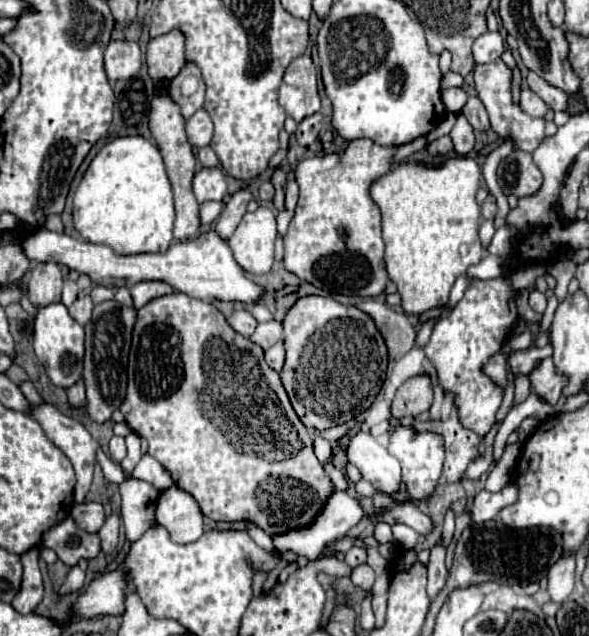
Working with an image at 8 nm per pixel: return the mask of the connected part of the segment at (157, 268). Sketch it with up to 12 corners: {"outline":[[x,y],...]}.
{"outline":[[39,229],[29,259],[105,287],[165,281],[203,301],[251,305],[251,283],[213,229],[165,253],[111,247]]}

